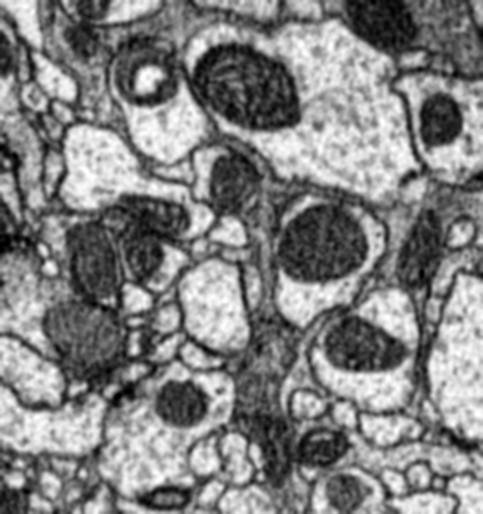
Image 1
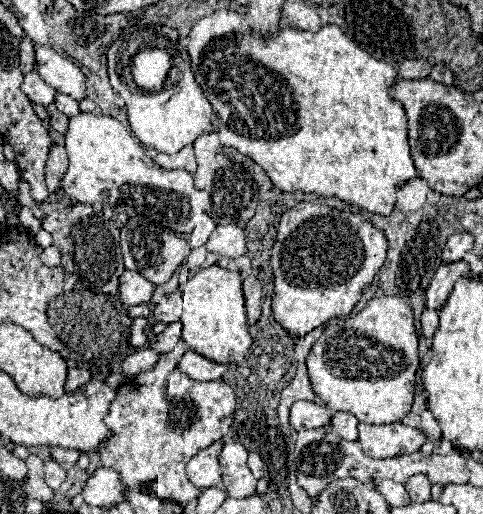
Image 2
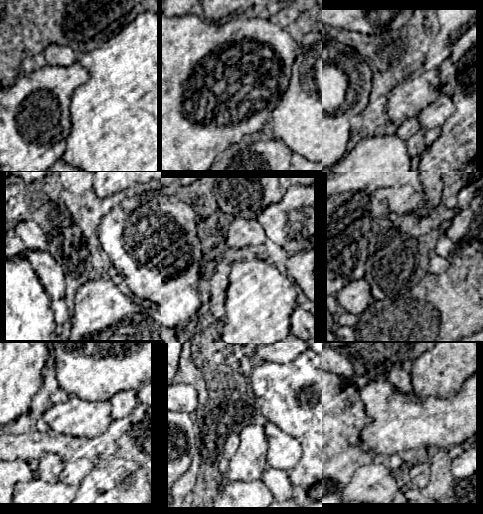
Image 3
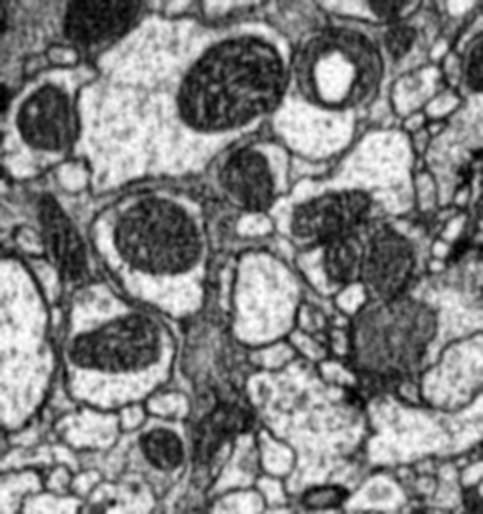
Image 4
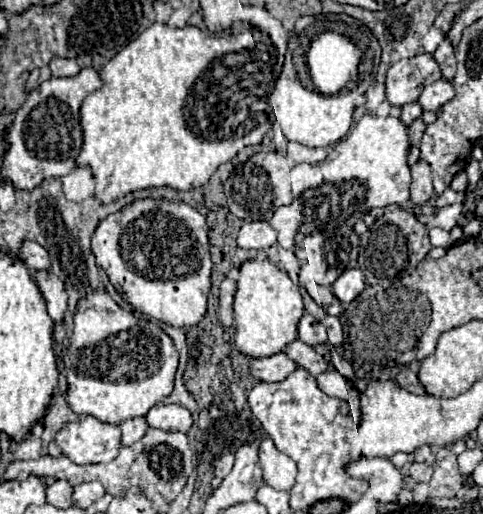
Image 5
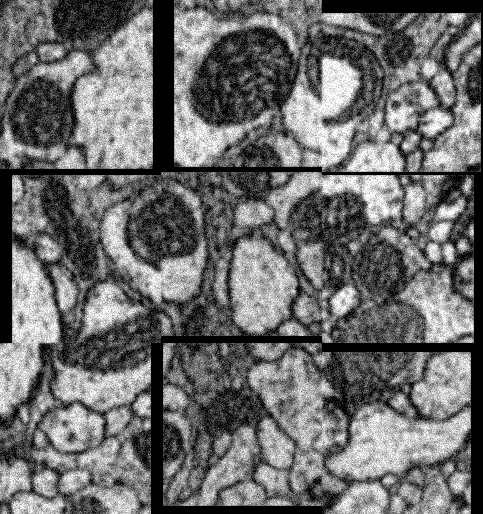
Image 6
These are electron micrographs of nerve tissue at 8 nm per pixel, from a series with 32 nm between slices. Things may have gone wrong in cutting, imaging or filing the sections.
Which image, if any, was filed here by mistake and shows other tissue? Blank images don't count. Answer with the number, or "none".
none

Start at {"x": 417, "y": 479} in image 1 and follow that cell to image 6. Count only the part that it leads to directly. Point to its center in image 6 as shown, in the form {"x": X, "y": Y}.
{"x": 46, "y": 483}

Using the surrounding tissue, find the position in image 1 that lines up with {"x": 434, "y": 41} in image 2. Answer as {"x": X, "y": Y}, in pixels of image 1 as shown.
{"x": 435, "y": 30}

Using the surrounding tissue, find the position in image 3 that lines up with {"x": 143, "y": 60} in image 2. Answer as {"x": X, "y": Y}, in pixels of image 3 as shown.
{"x": 333, "y": 81}

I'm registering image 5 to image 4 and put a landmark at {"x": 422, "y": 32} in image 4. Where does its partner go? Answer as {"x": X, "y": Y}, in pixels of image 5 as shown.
{"x": 419, "y": 20}

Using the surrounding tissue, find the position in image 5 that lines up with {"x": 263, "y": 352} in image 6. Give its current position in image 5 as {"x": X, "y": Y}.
{"x": 264, "y": 373}

